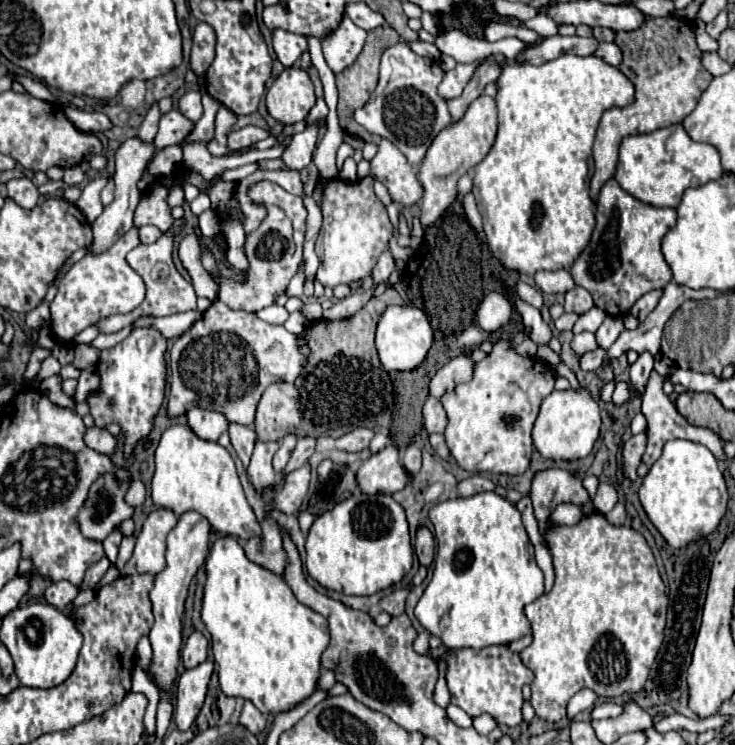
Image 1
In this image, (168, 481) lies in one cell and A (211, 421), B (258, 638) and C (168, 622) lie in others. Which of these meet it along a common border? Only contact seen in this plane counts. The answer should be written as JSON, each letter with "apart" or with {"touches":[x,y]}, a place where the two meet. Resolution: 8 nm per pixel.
{"A":{"touches":[200,436]},"B":{"touches":[231,535]},"C":{"touches":[199,514]}}

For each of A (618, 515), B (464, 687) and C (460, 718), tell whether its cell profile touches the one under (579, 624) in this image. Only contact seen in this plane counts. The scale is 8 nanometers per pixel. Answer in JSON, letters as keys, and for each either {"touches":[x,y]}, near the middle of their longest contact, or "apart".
{"A":{"touches":[612,522]},"B":{"touches":[527,668]},"C":"apart"}

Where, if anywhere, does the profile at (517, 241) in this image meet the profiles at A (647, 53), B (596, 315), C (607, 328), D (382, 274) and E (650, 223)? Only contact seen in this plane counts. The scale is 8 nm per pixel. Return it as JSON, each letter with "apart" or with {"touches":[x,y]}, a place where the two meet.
{"A":{"touches":[598,124]},"B":"apart","C":"apart","D":"apart","E":{"touches":[589,237]}}

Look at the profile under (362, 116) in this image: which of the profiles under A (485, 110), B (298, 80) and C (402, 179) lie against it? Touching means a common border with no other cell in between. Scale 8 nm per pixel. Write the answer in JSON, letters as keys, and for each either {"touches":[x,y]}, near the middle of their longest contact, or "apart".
{"A":{"touches":[431,142]},"B":"apart","C":{"touches":[400,151]}}

